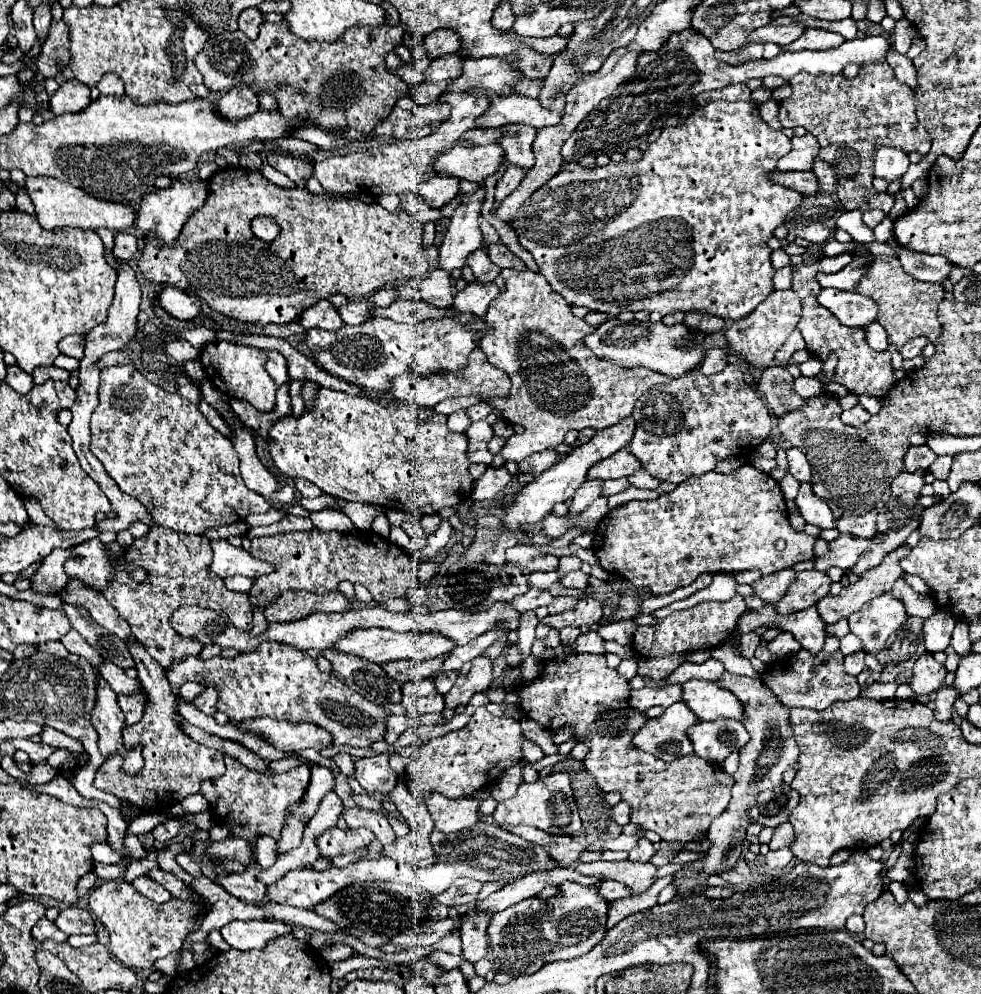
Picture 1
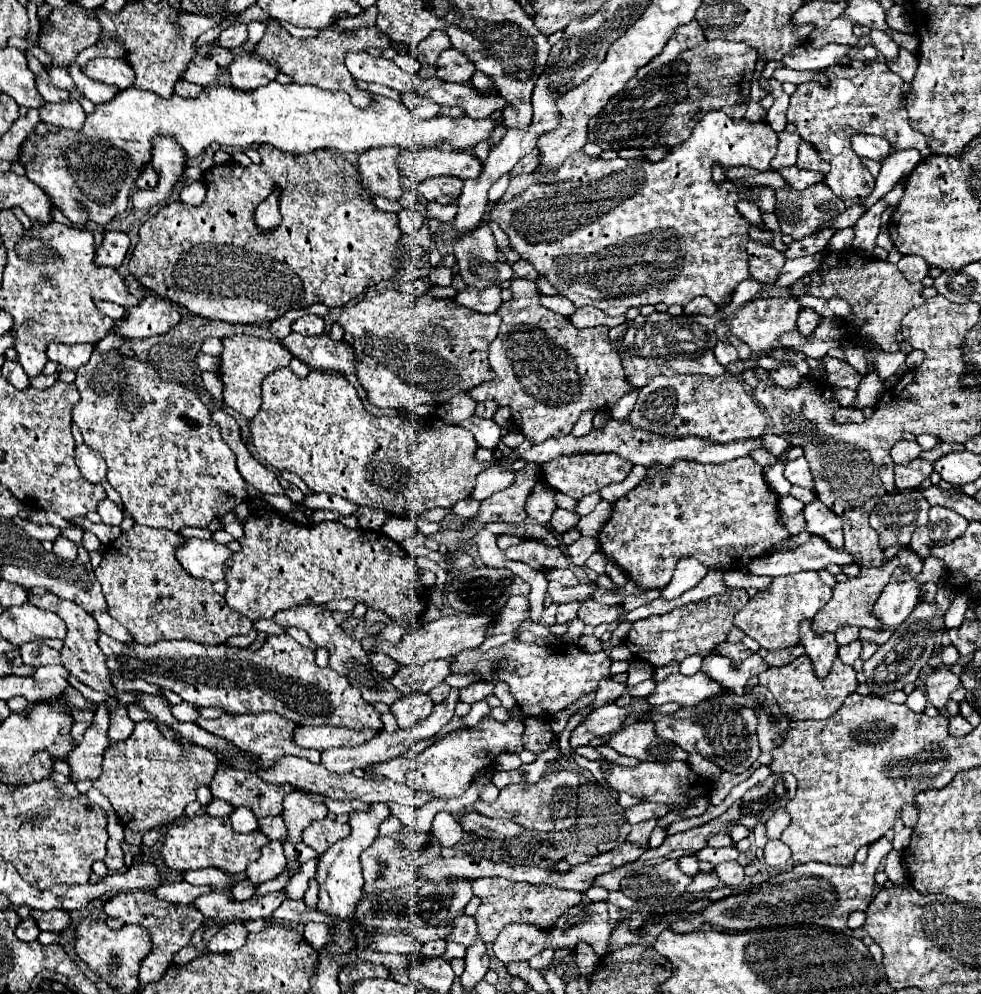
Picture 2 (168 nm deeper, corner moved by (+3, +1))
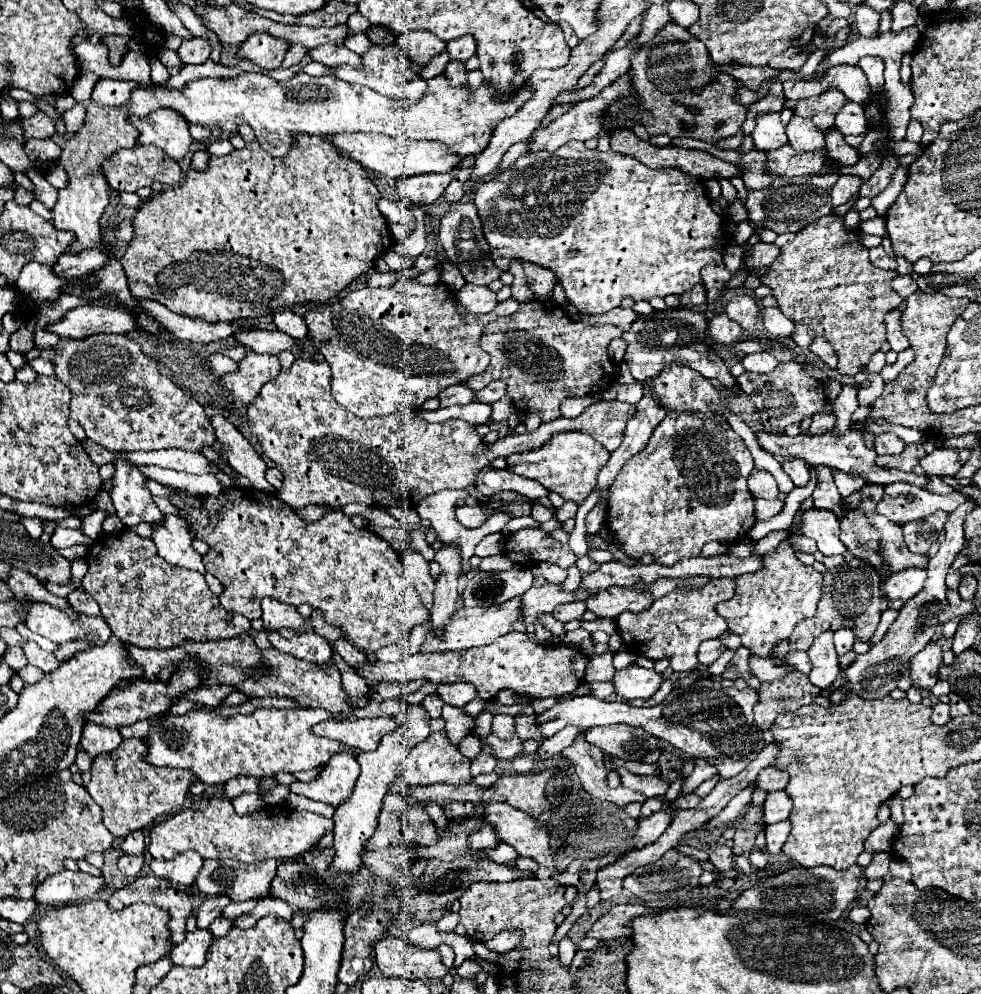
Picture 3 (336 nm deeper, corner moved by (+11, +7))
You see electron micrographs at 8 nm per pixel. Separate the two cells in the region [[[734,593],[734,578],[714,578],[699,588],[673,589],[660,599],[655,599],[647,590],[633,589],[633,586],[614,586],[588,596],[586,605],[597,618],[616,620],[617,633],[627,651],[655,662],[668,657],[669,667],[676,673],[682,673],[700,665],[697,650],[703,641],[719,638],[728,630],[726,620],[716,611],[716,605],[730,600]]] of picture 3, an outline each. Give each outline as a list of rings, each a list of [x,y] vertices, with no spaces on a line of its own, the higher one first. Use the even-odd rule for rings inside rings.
[[[714,578],[699,588],[677,588],[660,599],[643,613],[625,612],[616,620],[617,633],[625,648],[637,656],[643,655],[652,661],[668,657],[676,673],[692,671],[698,667],[697,650],[707,639],[716,639],[728,630],[726,620],[716,611],[716,605],[734,596],[734,578]]]
[[[614,586],[588,596],[586,605],[597,618],[617,619],[625,612],[643,613],[652,606],[654,600],[655,597],[647,590]]]

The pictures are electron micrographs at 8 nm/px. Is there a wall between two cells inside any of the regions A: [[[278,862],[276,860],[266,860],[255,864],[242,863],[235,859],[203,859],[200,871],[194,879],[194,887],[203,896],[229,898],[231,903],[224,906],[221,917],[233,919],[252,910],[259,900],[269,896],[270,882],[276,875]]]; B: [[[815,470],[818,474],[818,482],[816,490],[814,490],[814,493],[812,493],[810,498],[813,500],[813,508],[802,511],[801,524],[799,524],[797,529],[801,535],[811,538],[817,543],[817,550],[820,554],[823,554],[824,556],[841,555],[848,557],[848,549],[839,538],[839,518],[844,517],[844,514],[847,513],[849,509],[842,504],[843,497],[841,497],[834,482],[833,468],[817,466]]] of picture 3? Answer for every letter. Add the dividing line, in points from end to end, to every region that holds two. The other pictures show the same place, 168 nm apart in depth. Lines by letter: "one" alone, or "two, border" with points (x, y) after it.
A: two, border (258, 900), (248, 899), (238, 903), (231, 902)
B: two, border (813, 508), (830, 510), (838, 518)

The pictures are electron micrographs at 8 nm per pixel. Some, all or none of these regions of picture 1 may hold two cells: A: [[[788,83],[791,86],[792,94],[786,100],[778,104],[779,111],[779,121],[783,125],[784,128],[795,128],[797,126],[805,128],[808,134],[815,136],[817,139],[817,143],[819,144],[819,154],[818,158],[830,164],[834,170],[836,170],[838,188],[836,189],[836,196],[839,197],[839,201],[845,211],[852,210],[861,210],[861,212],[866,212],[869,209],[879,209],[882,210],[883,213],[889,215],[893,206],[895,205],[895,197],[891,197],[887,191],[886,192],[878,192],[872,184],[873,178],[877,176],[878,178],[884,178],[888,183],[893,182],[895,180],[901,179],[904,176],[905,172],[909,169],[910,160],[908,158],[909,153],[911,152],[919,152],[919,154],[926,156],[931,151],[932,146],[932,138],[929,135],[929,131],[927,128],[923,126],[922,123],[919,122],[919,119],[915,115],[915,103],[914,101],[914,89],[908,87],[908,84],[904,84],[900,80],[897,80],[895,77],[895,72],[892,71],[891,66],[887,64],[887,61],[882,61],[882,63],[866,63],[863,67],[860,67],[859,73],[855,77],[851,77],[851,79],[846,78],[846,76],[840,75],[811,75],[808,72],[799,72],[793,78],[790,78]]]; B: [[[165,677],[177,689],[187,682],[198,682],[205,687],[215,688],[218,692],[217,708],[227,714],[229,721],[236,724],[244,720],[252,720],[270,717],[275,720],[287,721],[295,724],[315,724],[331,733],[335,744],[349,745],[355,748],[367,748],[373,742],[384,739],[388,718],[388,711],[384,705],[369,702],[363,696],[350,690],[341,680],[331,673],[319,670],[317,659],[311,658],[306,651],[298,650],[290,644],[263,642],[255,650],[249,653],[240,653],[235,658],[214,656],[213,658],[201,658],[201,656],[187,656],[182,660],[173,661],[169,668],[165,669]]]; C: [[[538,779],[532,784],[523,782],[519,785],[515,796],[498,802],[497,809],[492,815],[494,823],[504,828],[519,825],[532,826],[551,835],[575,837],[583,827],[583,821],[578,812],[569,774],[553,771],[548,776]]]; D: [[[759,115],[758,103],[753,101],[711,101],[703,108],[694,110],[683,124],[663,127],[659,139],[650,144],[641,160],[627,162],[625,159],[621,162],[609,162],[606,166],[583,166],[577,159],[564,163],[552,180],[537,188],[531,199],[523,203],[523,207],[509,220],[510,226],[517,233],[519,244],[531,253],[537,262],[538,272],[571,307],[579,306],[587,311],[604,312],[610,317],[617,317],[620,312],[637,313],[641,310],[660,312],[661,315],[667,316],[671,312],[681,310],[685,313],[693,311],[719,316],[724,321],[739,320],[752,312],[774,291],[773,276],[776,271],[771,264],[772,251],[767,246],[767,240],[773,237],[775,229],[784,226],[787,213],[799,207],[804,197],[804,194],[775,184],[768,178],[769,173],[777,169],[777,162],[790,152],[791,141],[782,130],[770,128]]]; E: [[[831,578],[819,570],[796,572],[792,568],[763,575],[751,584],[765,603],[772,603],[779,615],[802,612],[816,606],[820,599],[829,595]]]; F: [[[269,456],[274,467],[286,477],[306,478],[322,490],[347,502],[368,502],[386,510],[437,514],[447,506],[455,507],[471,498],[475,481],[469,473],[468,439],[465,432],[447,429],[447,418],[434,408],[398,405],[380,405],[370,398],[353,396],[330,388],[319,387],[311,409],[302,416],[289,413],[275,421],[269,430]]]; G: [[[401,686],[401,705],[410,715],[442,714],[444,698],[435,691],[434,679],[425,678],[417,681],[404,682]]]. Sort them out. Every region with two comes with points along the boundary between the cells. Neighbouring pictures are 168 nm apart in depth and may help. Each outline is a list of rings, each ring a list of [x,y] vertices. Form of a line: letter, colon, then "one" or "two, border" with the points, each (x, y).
A: two, border (907, 155), (898, 147), (878, 145), (872, 153), (874, 176)
B: one
C: one
D: one
E: two, border (796, 572), (794, 580), (780, 598), (772, 603)
F: one
G: one

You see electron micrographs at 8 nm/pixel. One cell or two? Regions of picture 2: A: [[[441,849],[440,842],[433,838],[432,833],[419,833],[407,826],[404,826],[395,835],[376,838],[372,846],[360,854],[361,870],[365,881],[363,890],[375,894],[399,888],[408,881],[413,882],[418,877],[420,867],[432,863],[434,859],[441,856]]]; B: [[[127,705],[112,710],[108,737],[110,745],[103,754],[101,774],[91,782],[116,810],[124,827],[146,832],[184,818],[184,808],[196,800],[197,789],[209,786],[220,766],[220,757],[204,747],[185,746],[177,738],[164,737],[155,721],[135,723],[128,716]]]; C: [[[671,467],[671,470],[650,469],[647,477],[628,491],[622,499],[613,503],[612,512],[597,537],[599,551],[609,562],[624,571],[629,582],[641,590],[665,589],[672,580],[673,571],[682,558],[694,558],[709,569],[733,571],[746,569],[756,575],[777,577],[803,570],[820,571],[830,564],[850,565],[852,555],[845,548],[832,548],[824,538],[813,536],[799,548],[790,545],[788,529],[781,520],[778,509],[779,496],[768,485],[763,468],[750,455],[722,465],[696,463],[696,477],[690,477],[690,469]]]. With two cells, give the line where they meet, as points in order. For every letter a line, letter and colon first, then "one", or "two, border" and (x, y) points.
A: one
B: two, border (135, 724), (131, 733), (124, 740), (111, 742)
C: two, border (797, 548), (766, 553), (756, 557), (747, 567)

